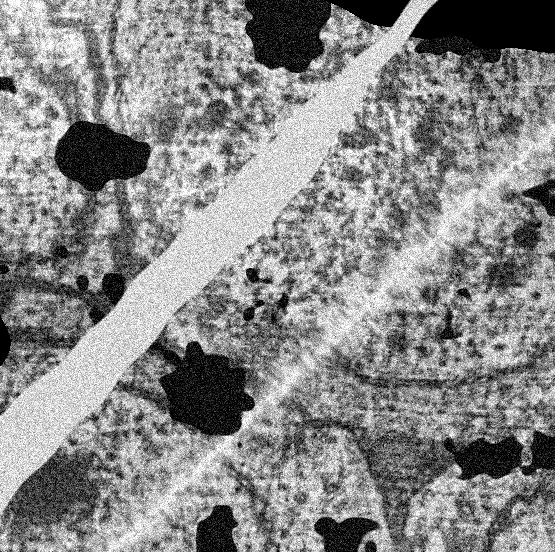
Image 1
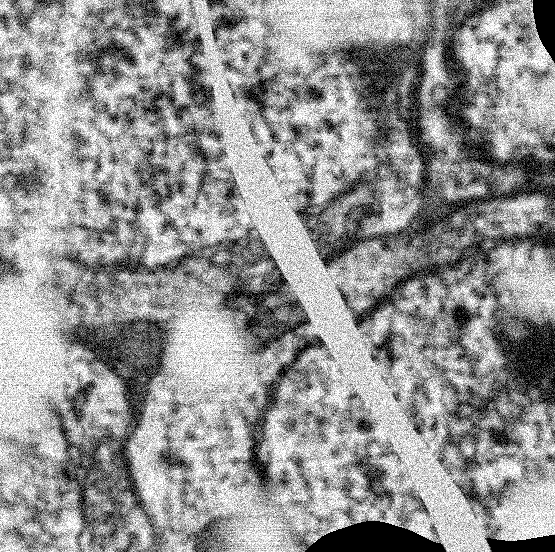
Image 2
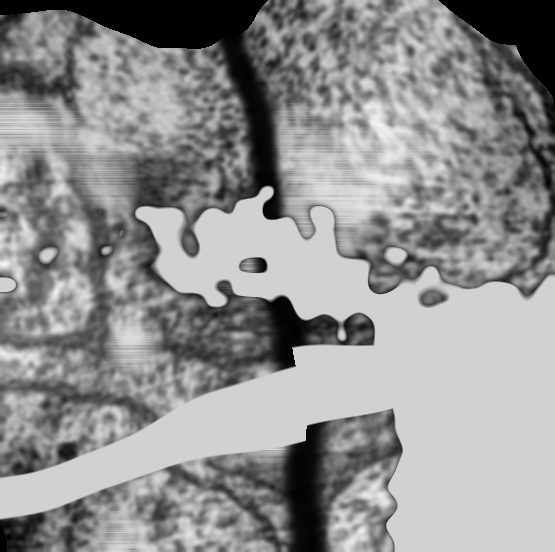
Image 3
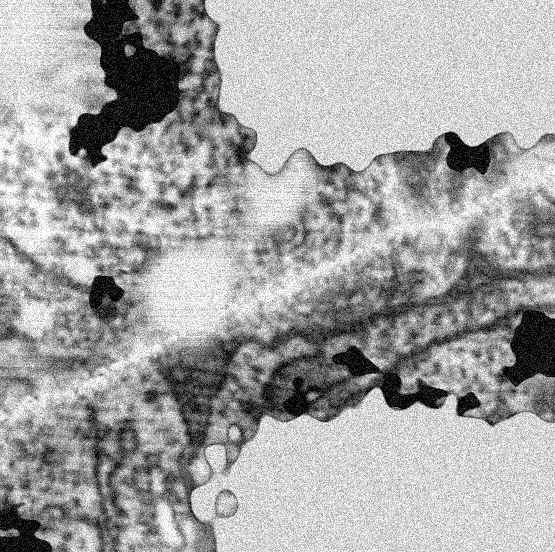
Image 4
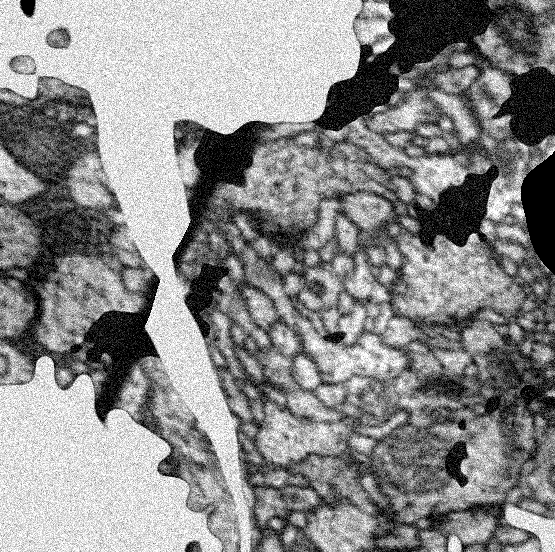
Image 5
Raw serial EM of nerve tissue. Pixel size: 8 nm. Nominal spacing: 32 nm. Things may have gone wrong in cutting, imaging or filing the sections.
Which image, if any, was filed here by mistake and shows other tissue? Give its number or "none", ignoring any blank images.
5

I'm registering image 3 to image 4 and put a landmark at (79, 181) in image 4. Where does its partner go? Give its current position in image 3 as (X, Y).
(436, 224)

